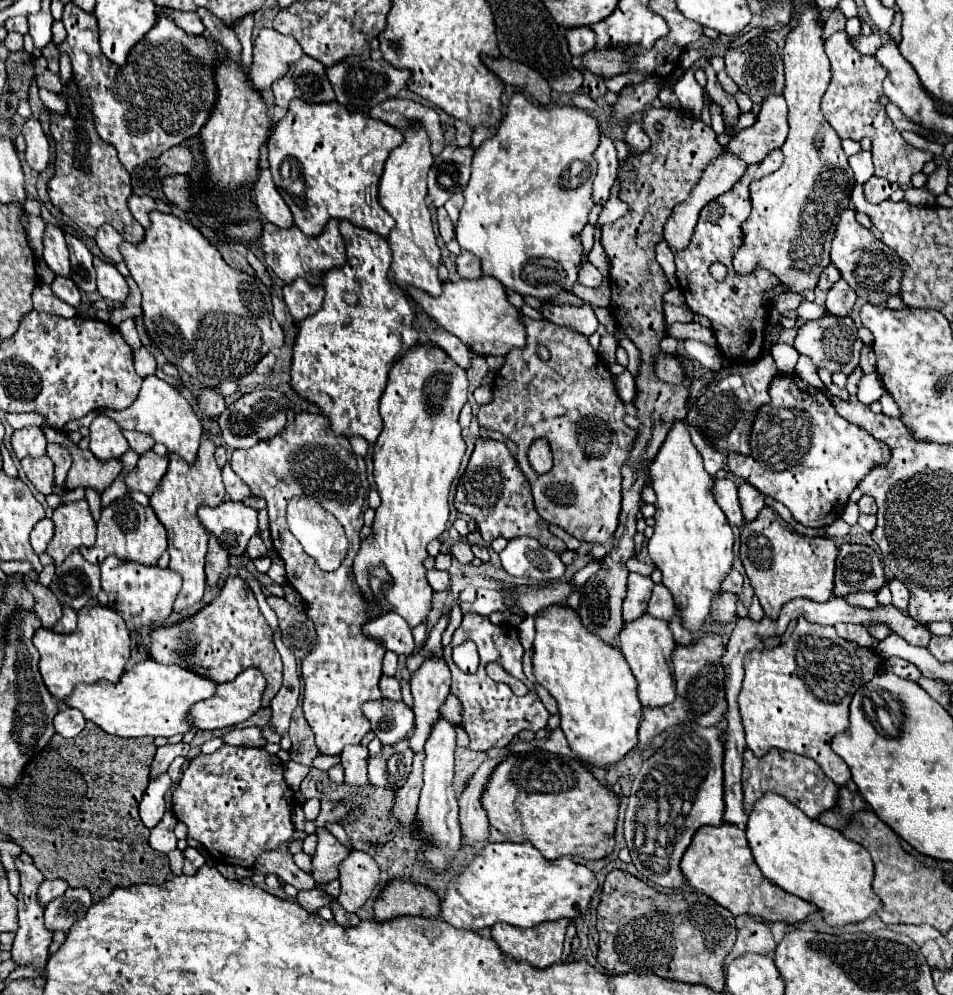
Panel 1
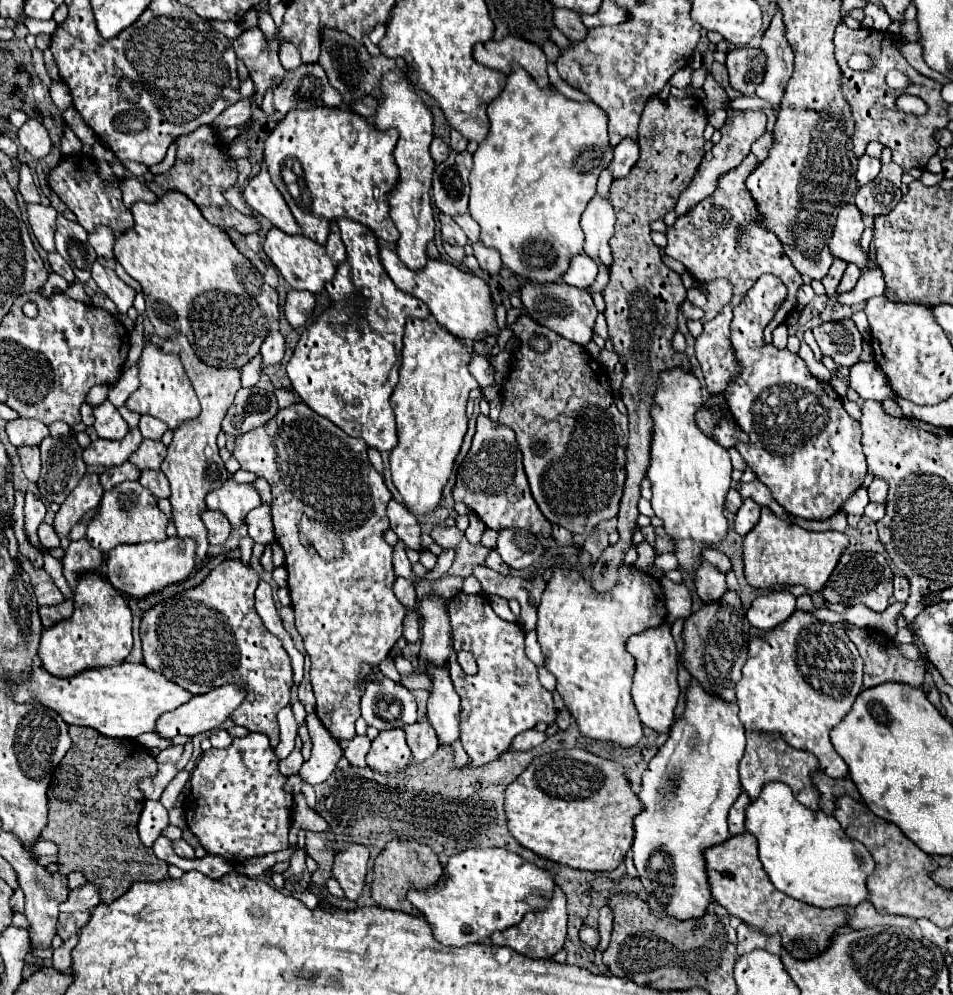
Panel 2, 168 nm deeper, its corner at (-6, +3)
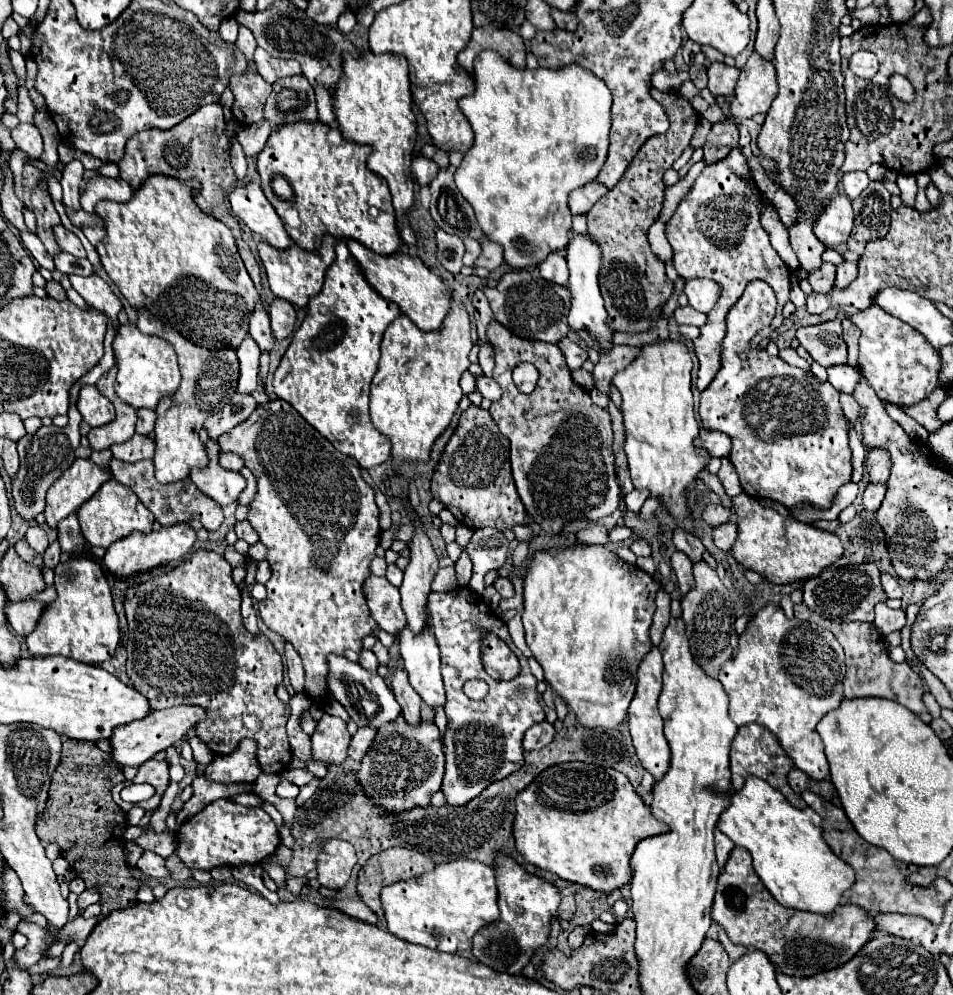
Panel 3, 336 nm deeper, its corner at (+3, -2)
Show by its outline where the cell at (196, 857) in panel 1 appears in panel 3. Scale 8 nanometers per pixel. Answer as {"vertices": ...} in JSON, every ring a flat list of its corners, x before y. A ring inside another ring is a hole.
{"vertices":[[145,831,141,837,135,839,143,849,151,849,155,851,157,855,161,857,169,857,175,847,177,847,177,841,173,835,167,835,167,833,153,833,153,831]]}

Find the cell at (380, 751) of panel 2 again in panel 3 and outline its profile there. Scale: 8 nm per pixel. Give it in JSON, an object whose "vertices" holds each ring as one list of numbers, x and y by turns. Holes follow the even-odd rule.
{"vertices":[[365,725,365,727,359,727,359,731,353,735,351,739,351,745,349,745,349,757,355,759,355,761,361,761,369,747,373,745,375,741,375,735,377,735,377,729,373,729,371,725]]}

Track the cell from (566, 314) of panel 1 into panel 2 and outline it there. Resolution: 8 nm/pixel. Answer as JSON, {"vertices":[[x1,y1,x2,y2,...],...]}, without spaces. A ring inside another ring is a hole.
{"vertices":[[522,282,520,284,520,300,522,300,522,306,524,306,526,314,534,322,554,330,562,338,566,338,570,342,576,342,580,346,586,346,592,340,592,328,596,324,598,312,596,312,596,306,592,302,592,296,586,290,568,286,564,282,554,282,554,284]]}

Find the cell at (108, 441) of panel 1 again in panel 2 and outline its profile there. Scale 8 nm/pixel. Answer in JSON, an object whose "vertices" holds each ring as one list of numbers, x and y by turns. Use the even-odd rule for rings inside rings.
{"vertices":[[104,400,102,404,94,406,94,428,100,438,106,440,122,440,122,436,128,434,128,424,120,416,114,404,110,400]]}

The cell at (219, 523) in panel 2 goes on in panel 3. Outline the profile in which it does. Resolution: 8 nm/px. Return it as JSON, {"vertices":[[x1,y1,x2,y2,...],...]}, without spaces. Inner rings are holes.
{"vertices":[[113,459,111,461,111,471,113,471,113,477,117,481,121,481,123,485,127,485,127,487,131,487,135,491,135,495,143,501,143,505,155,515,155,519,163,527,173,525,175,519,199,519,201,525,209,533,213,533,223,523,221,507,215,501,209,501,209,497,197,493,191,479,185,479,185,481,179,481,179,483,173,483,173,485,161,485,153,475,153,463,151,461,139,461,137,465,125,465,123,461]]}

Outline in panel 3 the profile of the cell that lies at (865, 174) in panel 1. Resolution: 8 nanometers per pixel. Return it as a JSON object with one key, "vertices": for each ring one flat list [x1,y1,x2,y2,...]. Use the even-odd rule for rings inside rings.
{"vertices":[[851,171,851,173,843,173,843,187,849,199,855,199,865,185,869,183,869,177,865,171]]}

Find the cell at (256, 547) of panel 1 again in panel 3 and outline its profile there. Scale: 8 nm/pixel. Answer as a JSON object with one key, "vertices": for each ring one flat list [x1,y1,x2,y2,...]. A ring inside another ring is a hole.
{"vertices":[[243,519,243,521,237,521,237,523,235,523,235,533,237,533,237,537,239,537,239,539,247,541,249,545,253,545,253,543,257,543,257,541,259,541,257,531,251,527,251,523,249,523,247,519]]}

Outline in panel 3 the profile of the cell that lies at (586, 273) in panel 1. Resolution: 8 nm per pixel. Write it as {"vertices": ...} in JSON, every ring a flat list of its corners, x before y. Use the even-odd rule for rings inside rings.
{"vertices":[[551,253,539,265,539,273,541,273,543,279,553,281,557,285,567,287,567,283,569,283,569,267,567,267,567,261,565,261,565,257,561,253]]}

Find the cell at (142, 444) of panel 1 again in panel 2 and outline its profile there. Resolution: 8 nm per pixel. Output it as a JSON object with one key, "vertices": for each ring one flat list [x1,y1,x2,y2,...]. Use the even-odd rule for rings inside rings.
{"vertices":[[140,416,140,424,138,424,140,432,144,438,150,438,150,440,160,440,160,436,168,430,166,424,154,420,152,416]]}

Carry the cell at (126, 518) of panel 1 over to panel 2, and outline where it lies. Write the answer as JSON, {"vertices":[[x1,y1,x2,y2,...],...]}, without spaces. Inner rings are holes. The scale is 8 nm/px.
{"vertices":[[122,482,104,492,100,510,86,526,86,540,102,550,110,552,118,544,138,544,138,542,160,542,166,538,166,524,170,522,166,514,160,512,156,498,140,482]]}

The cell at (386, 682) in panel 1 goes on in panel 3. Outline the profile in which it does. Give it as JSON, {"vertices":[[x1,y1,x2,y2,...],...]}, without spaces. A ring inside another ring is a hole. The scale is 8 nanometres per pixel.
{"vertices":[[363,651,363,653,359,655,359,663,361,663,361,667,367,669,369,673,377,673,379,661,377,661,377,657,375,657,373,651]]}

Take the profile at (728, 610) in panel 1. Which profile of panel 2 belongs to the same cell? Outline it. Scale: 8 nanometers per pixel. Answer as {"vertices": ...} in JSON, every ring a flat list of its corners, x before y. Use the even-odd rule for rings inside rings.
{"vertices":[[702,560,702,568,694,574,694,584,696,584,696,594,704,602,718,602,722,594,728,590,726,578,722,572,718,572,708,560]]}

